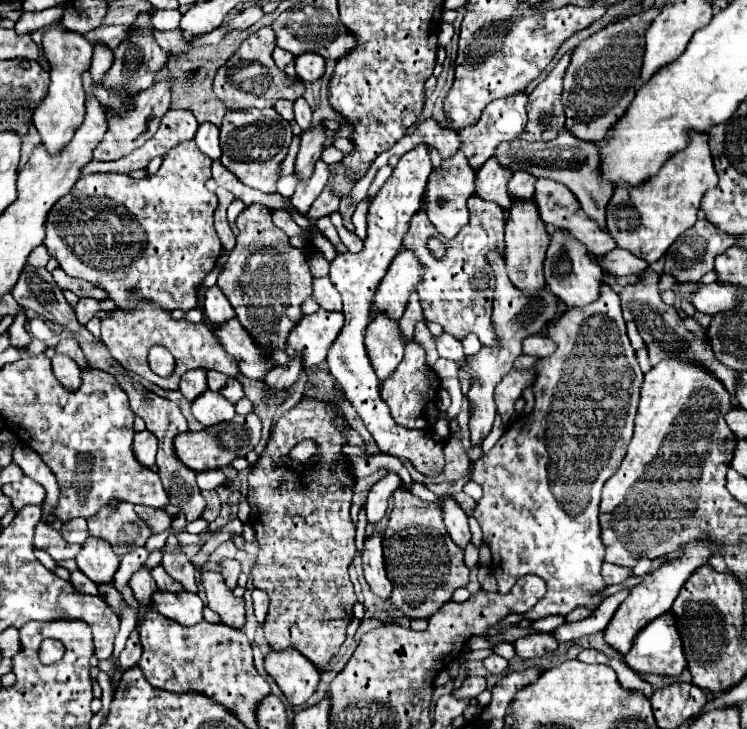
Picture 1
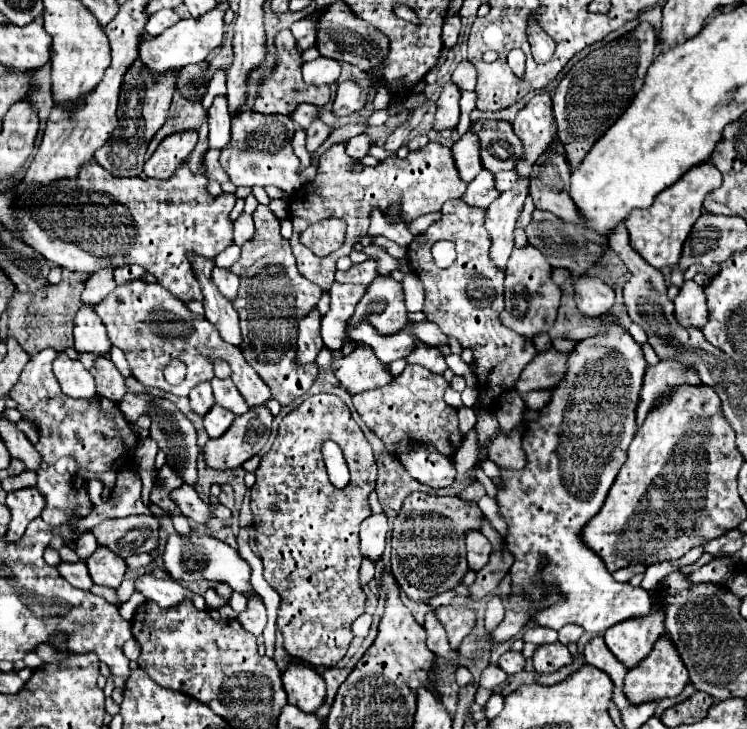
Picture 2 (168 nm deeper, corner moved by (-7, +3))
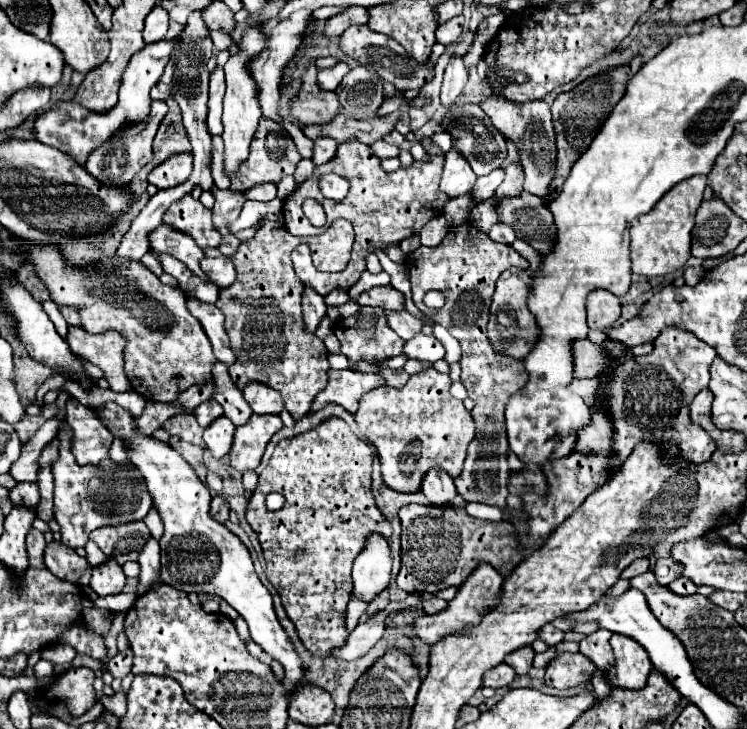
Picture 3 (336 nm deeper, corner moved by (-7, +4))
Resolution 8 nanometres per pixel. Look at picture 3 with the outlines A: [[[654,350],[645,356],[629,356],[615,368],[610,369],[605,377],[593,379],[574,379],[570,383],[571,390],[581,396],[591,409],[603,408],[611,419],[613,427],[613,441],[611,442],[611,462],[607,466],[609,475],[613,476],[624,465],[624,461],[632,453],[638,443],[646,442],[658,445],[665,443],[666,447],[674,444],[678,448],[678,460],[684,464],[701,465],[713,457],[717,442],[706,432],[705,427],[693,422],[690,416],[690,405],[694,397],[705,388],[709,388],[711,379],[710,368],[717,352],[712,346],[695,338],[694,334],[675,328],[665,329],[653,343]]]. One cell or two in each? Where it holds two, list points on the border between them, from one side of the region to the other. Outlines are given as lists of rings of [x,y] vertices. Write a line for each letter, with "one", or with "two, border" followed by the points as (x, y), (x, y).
A: one

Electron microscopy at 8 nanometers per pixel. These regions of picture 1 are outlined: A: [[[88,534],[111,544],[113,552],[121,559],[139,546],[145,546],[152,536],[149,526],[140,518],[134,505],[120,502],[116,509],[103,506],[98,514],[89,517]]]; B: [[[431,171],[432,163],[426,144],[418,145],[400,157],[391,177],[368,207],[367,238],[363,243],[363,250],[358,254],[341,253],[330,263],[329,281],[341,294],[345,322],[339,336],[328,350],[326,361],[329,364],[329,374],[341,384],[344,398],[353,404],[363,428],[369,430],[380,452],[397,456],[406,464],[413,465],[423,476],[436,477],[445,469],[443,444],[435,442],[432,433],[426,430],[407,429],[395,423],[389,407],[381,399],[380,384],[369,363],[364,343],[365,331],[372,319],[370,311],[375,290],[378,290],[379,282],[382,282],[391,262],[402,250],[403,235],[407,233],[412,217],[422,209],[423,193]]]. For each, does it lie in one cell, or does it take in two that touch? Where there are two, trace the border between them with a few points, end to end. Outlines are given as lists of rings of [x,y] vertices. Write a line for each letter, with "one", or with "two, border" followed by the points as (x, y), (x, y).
A: one
B: one

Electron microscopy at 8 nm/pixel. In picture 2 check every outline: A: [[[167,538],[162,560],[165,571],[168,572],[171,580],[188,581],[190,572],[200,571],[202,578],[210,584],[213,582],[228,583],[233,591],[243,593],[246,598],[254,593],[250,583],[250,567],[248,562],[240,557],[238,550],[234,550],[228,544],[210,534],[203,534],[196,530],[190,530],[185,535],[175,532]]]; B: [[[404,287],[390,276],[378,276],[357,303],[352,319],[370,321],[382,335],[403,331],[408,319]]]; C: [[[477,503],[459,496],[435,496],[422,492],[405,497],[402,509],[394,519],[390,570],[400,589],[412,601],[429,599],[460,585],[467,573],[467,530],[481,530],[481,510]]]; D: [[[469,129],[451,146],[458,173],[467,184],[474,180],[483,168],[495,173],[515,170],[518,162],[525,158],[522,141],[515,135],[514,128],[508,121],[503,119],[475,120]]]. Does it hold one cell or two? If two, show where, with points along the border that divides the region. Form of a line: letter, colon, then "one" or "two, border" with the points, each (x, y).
A: one
B: one
C: one
D: two, border (470, 130), (473, 130), (480, 140), (480, 157), (483, 167)

